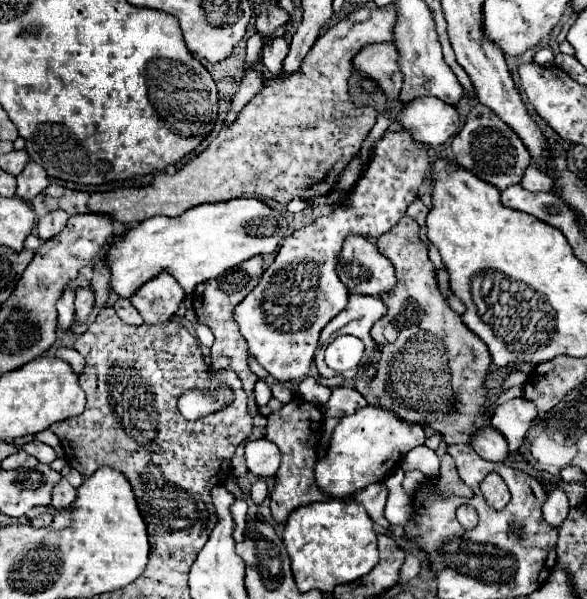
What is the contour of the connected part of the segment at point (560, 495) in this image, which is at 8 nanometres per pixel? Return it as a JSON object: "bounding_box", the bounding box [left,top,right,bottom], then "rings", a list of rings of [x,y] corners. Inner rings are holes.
{"bounding_box":[542,484,570,528],"rings":[[[554,484],[550,496],[546,498],[546,502],[544,502],[544,506],[542,506],[544,520],[546,520],[550,526],[558,528],[558,526],[566,520],[566,516],[568,516],[568,508],[570,508],[570,504],[568,504],[566,494]]]}

